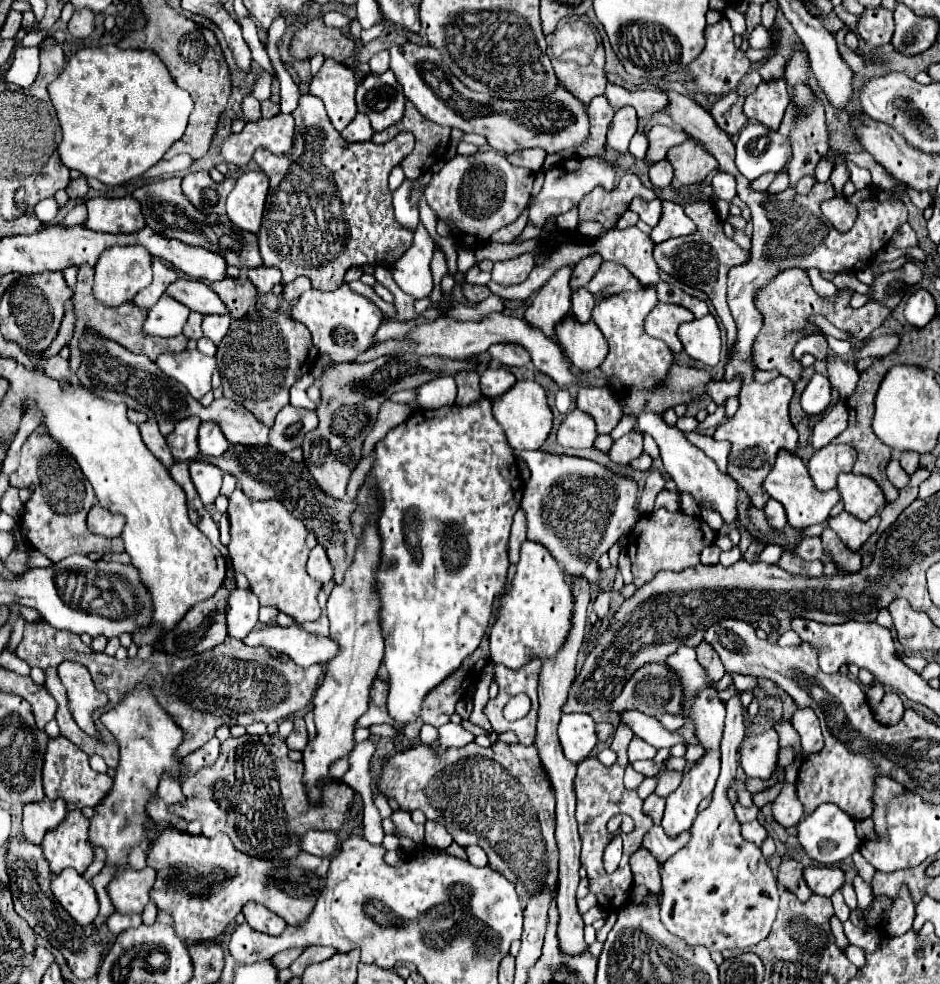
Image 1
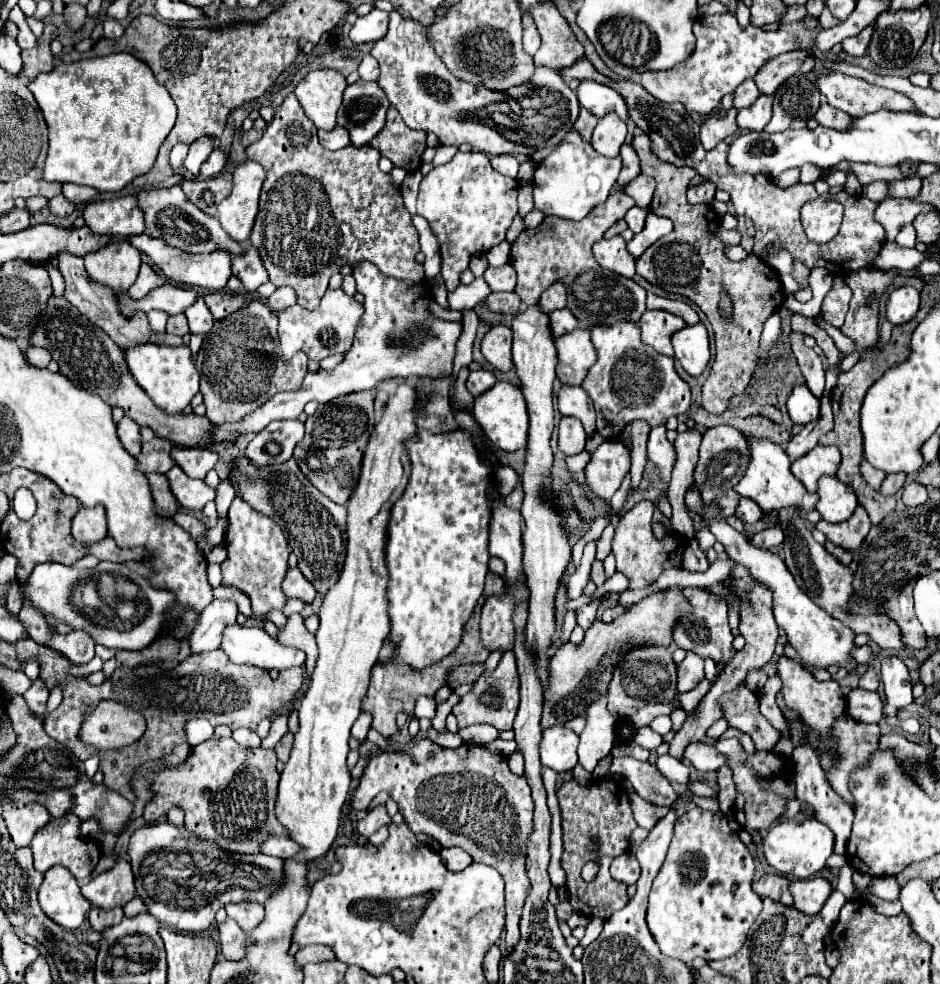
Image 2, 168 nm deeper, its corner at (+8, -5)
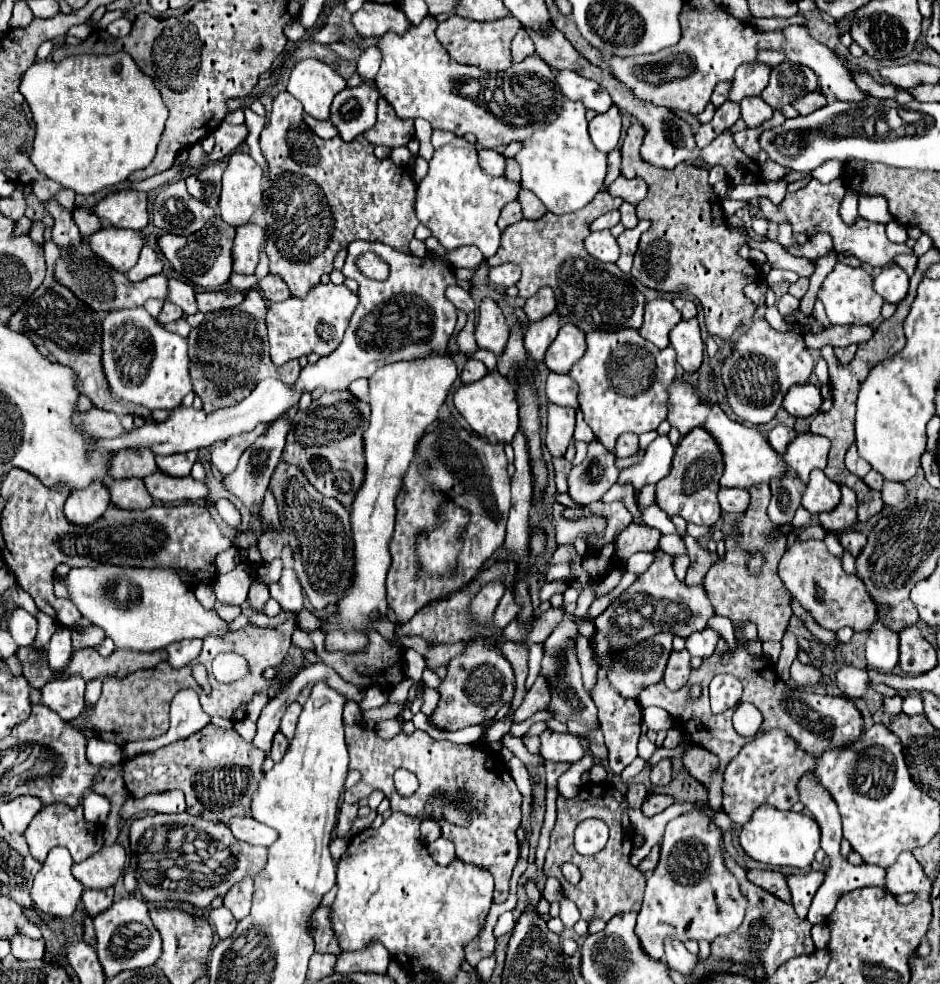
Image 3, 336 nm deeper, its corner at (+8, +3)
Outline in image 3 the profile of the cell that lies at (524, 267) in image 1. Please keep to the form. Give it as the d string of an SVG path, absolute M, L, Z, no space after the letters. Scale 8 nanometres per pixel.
M506 263L506 265L498 265L498 267L490 267L490 281L502 287L510 287L516 285L520 279L520 267L514 263Z

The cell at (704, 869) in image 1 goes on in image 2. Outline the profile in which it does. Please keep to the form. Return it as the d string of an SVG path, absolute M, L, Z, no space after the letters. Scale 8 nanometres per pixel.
M690 809L680 815L666 861L652 883L648 899L646 923L650 925L650 933L654 935L660 951L674 959L684 959L686 963L692 963L696 957L712 961L734 955L738 947L744 945L752 923L762 911L762 897L752 889L754 873L756 867L752 853L738 835L732 833L724 815L704 809Z

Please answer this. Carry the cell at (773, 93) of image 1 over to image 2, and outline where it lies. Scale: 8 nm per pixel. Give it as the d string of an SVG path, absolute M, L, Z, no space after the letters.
M760 95L754 105L738 111L738 127L746 131L762 131L772 117L774 95Z

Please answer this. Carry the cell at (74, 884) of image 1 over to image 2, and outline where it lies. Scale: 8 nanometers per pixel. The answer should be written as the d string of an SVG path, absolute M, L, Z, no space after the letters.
M52 867L50 871L46 871L38 891L38 901L52 921L72 931L84 923L86 913L92 907L82 897L80 885L74 875L70 875L70 871L66 871L64 867Z

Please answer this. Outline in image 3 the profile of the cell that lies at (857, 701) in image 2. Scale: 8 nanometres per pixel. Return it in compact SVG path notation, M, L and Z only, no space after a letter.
M842 665L836 671L836 685L848 697L862 697L870 687L868 673L864 669L856 669L850 665Z

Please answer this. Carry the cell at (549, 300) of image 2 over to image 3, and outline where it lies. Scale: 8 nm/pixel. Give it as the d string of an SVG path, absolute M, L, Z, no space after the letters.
M542 287L536 295L526 299L522 309L524 309L528 321L540 321L540 319L548 317L550 313L554 313L554 307L556 307L554 293L550 291L550 287Z

